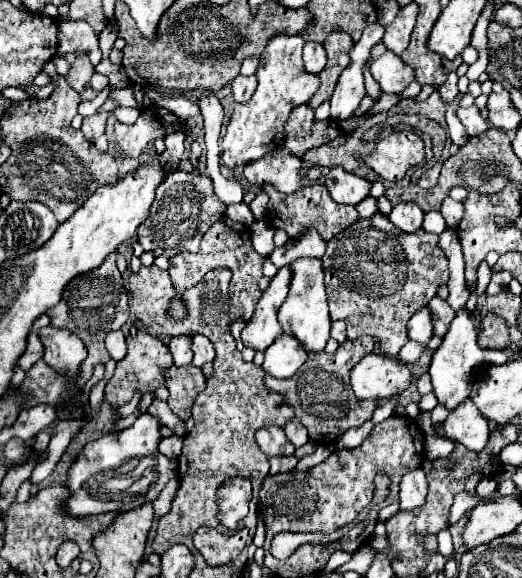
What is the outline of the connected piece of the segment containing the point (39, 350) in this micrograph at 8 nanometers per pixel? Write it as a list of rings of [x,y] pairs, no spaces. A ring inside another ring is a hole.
[[[31,331],[29,337],[27,337],[27,349],[21,355],[21,359],[19,359],[19,367],[23,371],[29,371],[33,367],[33,363],[37,363],[41,357],[43,357],[43,345],[41,345],[37,333]]]

